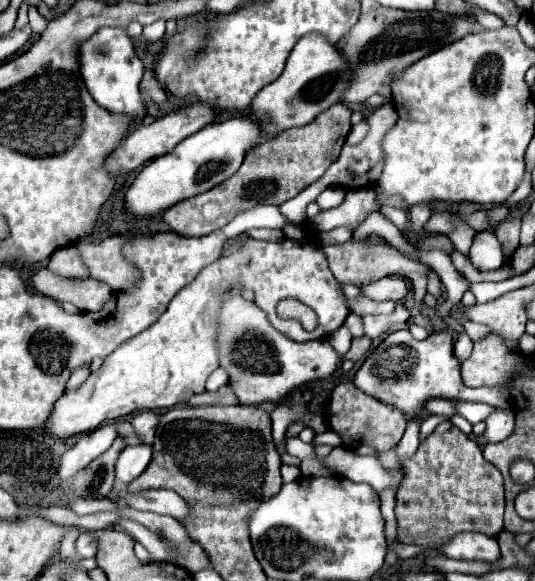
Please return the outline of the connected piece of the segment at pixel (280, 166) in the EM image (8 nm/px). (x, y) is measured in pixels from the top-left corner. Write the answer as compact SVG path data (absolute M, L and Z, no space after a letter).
M338 102L316 116L310 124L290 128L280 136L256 146L256 150L250 150L246 154L244 164L232 178L200 196L174 204L172 208L168 208L168 212L164 212L164 222L180 236L204 236L226 226L242 210L254 208L258 204L284 204L314 180L318 180L338 158L342 144L346 142L346 136L350 132L350 114L352 108Z

